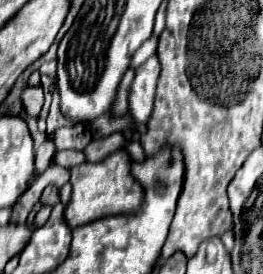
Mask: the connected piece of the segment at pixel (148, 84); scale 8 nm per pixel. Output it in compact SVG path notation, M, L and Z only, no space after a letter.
M155 54L137 68L137 74L131 86L131 96L129 96L129 110L135 122L147 124L151 118L159 74L161 74L161 64Z

